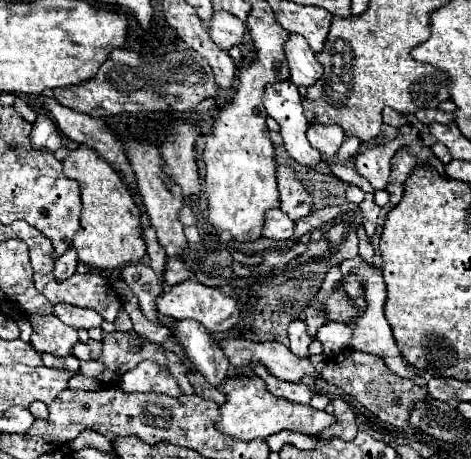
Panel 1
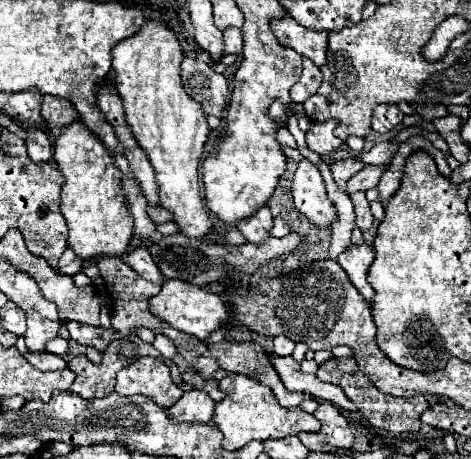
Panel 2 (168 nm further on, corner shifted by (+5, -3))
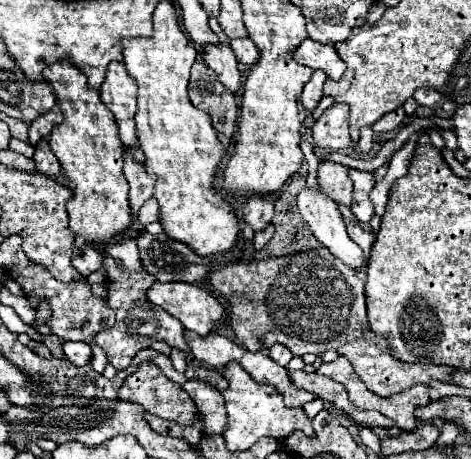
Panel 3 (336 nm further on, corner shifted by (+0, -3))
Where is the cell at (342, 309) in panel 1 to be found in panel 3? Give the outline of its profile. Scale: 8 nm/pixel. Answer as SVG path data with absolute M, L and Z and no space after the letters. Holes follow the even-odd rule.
M325 247L295 253L289 257L273 257L273 259L261 259L261 261L241 261L227 265L223 269L217 269L211 275L211 285L227 297L231 305L231 327L237 335L237 339L249 349L259 351L261 347L271 347L275 343L281 343L291 349L293 355L305 355L315 353L321 355L327 349L337 349L339 355L351 361L361 381L377 393L379 397L391 397L399 391L405 391L415 385L427 385L433 379L439 379L443 383L451 383L451 377L455 373L453 367L435 367L435 365L413 365L403 363L395 359L389 351L389 345L383 337L371 333L369 321L367 321L367 309L365 305L365 281L359 277L359 273L351 267L347 267L341 259L335 259Z

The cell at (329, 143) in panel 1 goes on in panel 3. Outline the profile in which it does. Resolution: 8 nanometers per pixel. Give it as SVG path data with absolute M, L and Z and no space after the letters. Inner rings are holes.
M345 103L331 105L313 125L313 139L317 147L327 147L331 151L345 149L349 145L347 117L349 107Z

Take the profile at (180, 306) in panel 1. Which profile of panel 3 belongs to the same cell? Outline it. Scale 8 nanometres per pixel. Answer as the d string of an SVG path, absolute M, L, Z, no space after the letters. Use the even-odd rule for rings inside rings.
M161 283L147 291L147 299L163 307L169 315L179 319L185 329L205 337L211 333L215 321L225 313L223 305L207 291L189 283Z

